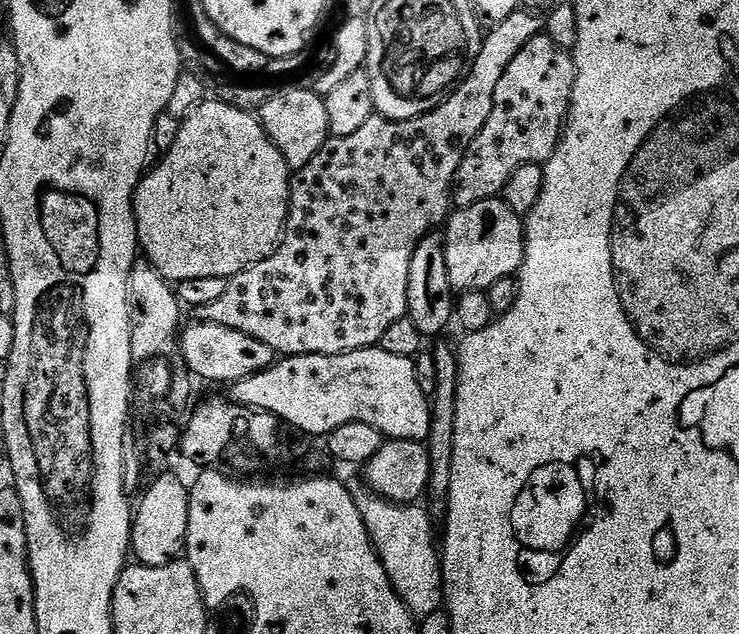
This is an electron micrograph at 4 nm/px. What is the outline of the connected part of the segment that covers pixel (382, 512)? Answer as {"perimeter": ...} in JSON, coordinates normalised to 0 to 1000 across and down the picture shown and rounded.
{"perimeter":[[[491,756],[470,759],[474,785],[495,823],[498,847],[509,863],[509,879],[522,899],[533,931],[559,973],[572,975],[597,964],[601,953],[601,905],[593,875],[593,845],[585,841],[585,820],[574,801],[562,793],[536,795],[517,785]]]}

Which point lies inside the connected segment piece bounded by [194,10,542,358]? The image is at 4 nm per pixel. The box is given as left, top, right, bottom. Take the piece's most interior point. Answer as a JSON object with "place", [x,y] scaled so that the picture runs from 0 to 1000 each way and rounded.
{"place":[457,440]}

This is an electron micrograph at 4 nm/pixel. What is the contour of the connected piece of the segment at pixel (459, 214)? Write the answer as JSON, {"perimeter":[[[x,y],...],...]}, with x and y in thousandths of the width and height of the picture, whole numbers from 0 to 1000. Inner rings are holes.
{"perimeter":[[[677,312],[668,315],[654,315],[635,328],[617,328],[616,333],[605,342],[604,358],[598,366],[601,375],[601,393],[604,394],[604,432],[609,438],[609,451],[612,456],[622,464],[631,461],[654,461],[663,451],[668,451],[668,445],[674,445],[679,438],[685,438],[686,435],[697,437],[700,431],[702,431],[706,413],[709,412],[709,356],[710,349],[706,342],[701,338],[696,338],[696,331],[690,331],[690,325],[685,325],[681,314]]]}

